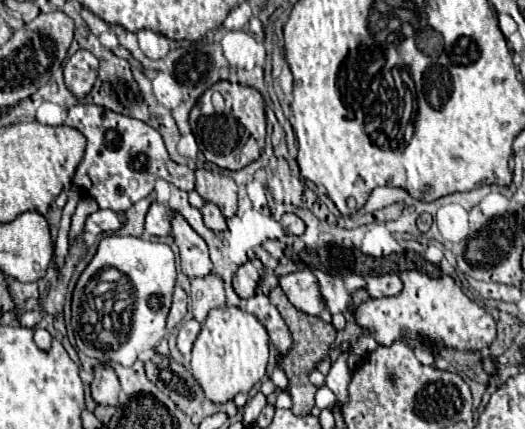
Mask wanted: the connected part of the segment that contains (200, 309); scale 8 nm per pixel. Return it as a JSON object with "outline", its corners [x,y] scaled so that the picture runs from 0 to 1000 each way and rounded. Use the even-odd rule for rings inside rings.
{"outline":[[[400,636],[385,650],[366,650],[366,678],[362,678],[362,706],[366,706],[366,734],[377,753],[392,748],[392,734],[400,720],[427,711],[427,660],[415,641]]]}

